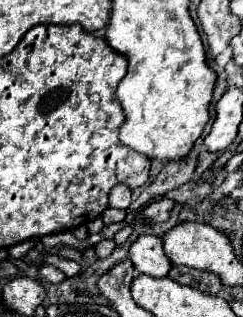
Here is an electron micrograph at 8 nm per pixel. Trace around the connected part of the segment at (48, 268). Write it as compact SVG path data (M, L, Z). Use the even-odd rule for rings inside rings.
M44 263L40 269L38 269L38 279L42 283L60 283L66 279L66 275L62 271L58 271L54 265L48 265Z

